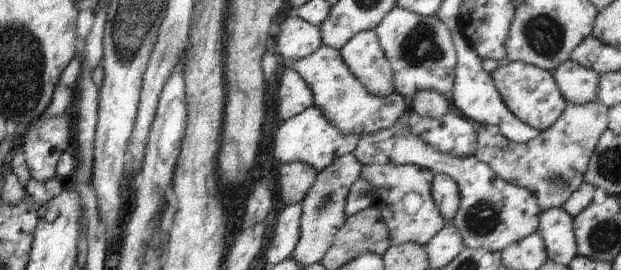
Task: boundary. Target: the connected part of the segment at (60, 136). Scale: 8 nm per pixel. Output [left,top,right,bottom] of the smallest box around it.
[22,110,72,181]

